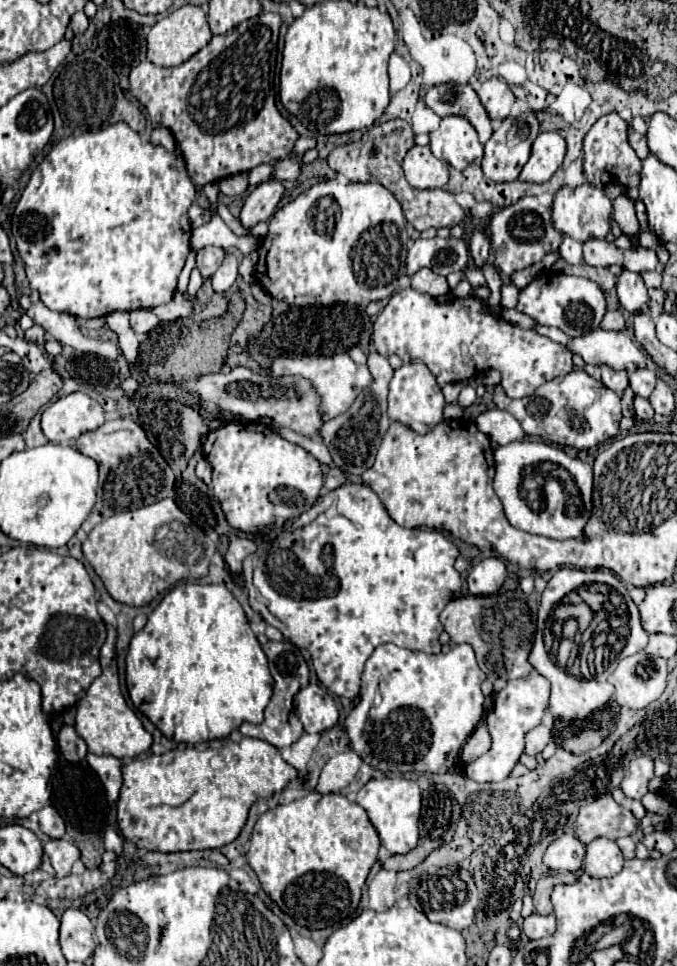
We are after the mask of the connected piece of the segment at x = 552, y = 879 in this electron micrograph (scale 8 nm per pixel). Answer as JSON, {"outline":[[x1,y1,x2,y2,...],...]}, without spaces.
{"outline":[[558,873,558,875,546,875,538,881,536,891,534,891,534,907,540,915,550,915,552,913,552,903,550,903,550,893,556,885,560,883,574,883,576,877,572,873]]}

